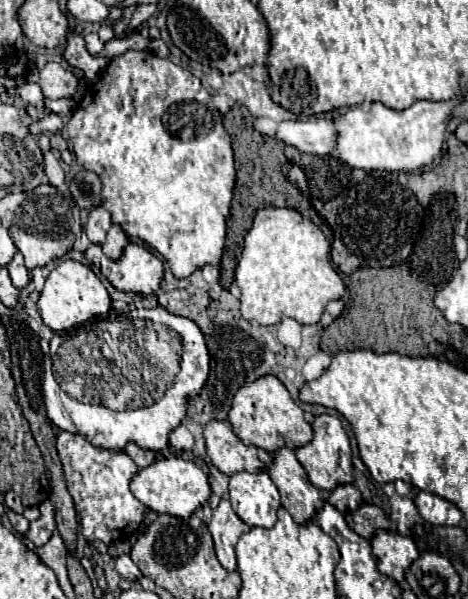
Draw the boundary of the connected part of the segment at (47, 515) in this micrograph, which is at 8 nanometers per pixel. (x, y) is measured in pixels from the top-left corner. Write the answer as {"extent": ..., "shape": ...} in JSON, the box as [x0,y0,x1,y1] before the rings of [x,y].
{"extent":[27,500,55,548],"shape":[[[45,500],[41,506],[41,518],[31,522],[31,528],[27,532],[27,538],[35,544],[35,548],[41,548],[47,544],[47,540],[51,538],[53,530],[55,530],[55,512],[53,512],[53,504],[49,500]]]}

